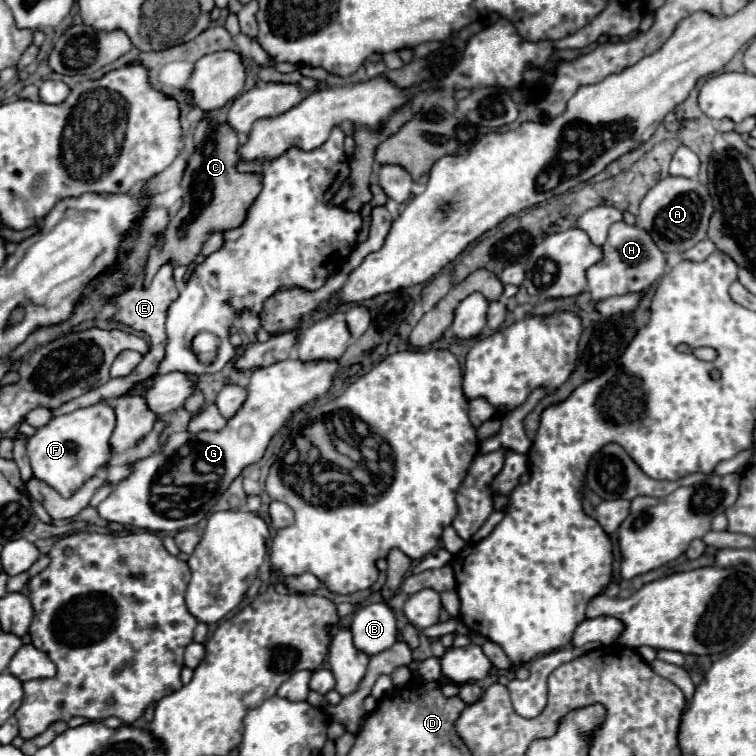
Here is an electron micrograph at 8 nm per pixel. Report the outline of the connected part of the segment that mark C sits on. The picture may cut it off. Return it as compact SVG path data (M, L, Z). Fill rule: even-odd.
M214 122L200 146L196 146L188 166L184 170L184 178L180 182L184 190L184 206L180 212L168 222L168 228L158 236L156 246L150 250L150 260L146 268L144 286L152 280L156 270L172 262L174 266L188 266L196 260L202 250L202 244L210 238L212 232L232 230L240 226L262 190L262 182L258 174L240 174L236 170L236 144L238 136L226 122Z

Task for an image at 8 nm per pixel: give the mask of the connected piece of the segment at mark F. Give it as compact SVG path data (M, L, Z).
M104 402L52 418L28 440L28 460L32 464L32 472L62 496L70 496L82 482L92 478L108 462L112 454L108 440L114 426L114 408Z

